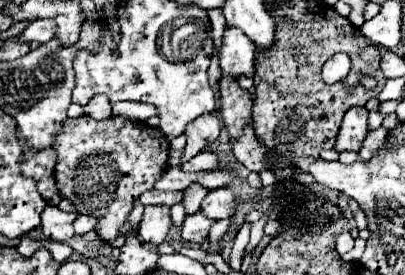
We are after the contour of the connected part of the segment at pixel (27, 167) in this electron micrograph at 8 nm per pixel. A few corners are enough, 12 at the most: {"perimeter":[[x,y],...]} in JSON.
{"perimeter":[[23,148],[21,174],[37,182],[47,204],[59,204],[55,188],[57,152]]}

